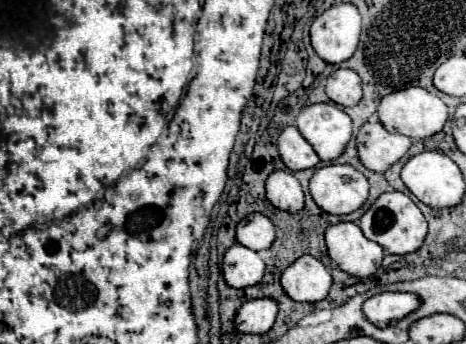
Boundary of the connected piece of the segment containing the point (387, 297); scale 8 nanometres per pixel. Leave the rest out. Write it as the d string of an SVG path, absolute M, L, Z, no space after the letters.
M384 292L368 298L362 304L364 316L376 326L376 328L386 328L412 310L416 310L418 298L414 294L404 294L404 292Z

